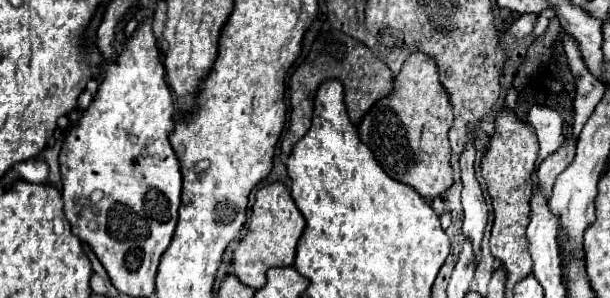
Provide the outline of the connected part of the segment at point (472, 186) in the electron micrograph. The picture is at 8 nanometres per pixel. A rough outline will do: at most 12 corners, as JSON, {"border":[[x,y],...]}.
{"border":[[474,143],[460,159],[462,233],[480,261],[488,207],[474,175]]}

